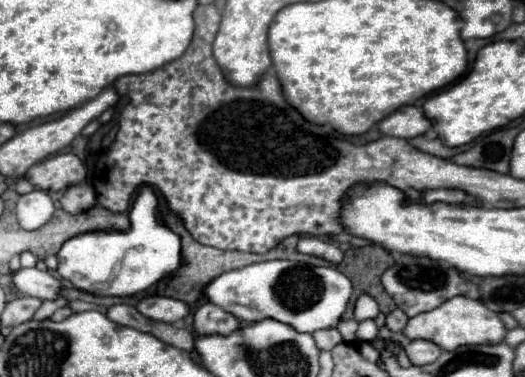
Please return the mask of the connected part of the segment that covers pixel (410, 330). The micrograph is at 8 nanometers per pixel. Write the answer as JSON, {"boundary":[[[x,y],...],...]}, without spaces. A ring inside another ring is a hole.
{"boundary":[[[455,296],[453,300],[447,300],[445,304],[433,308],[433,312],[421,312],[421,316],[409,318],[407,326],[403,328],[403,334],[409,340],[431,340],[443,350],[453,350],[469,344],[499,344],[503,342],[505,332],[507,328],[495,312],[491,312],[483,302],[471,300],[467,296]]]}

